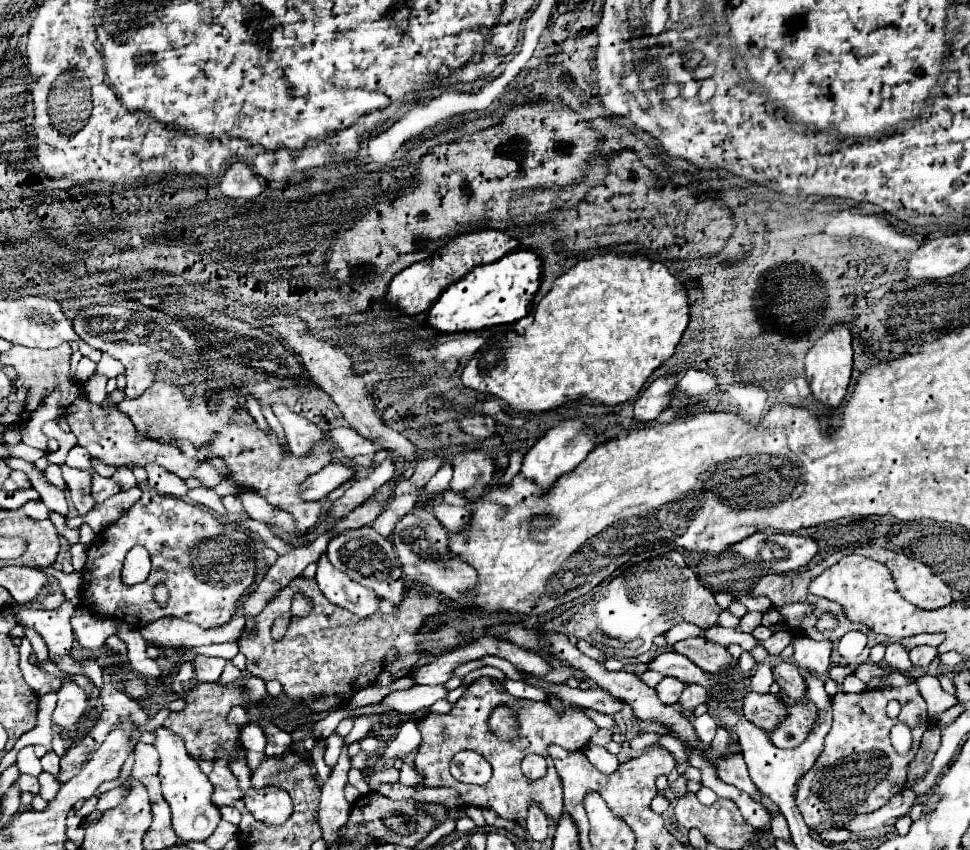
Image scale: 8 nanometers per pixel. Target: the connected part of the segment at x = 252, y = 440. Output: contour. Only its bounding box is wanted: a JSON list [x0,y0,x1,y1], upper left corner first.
[206,392,334,534]

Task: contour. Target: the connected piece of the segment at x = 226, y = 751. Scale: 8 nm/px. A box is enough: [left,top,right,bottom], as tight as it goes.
[164,684,250,790]

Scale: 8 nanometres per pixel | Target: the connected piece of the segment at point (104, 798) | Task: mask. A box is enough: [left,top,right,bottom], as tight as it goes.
[96,786,130,812]

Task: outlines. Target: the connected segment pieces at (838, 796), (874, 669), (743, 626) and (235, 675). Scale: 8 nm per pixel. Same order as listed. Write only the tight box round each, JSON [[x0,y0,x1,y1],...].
[[796,682,930,834],[856,664,892,684],[736,612,763,633],[220,664,242,684]]

